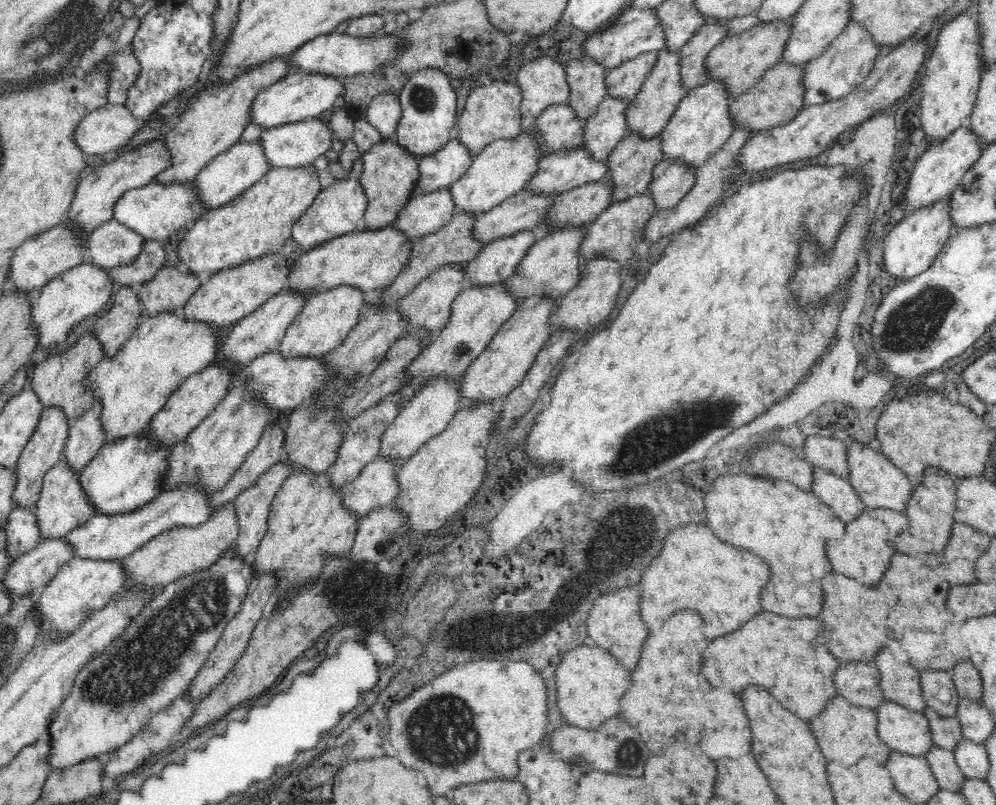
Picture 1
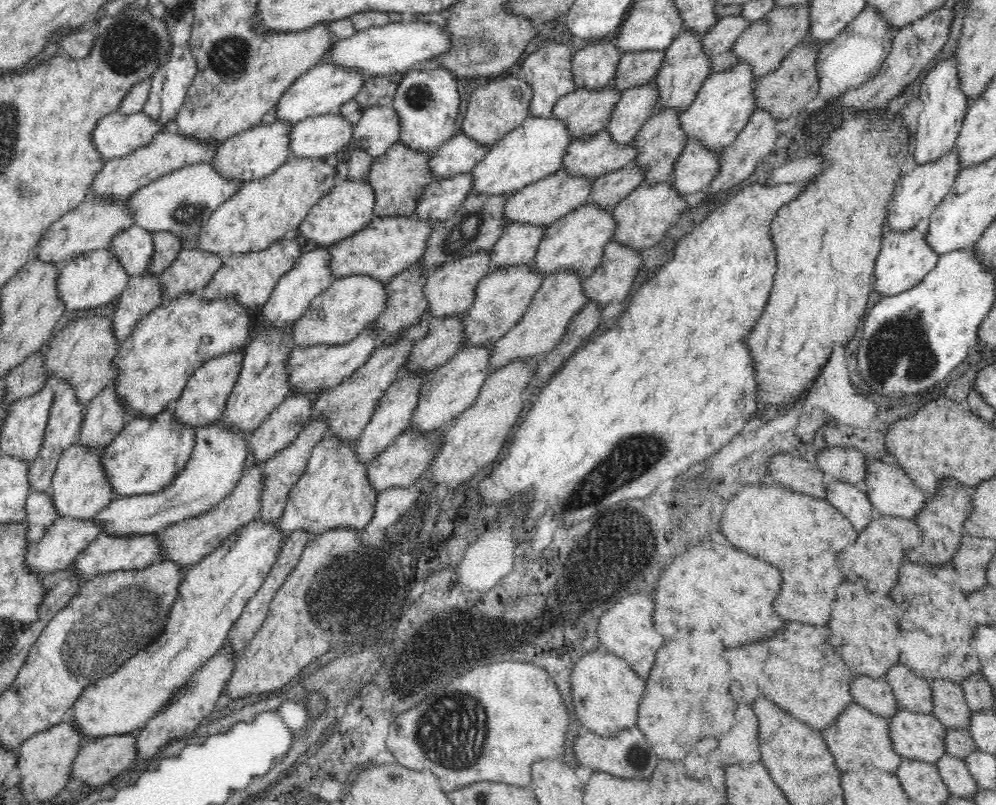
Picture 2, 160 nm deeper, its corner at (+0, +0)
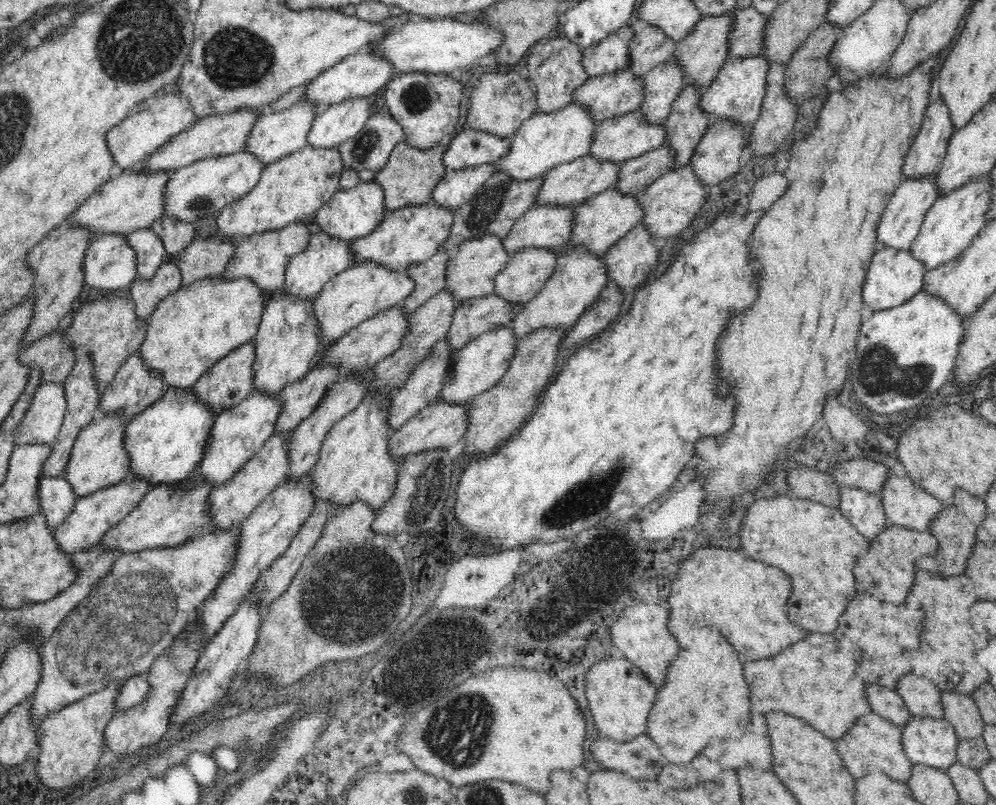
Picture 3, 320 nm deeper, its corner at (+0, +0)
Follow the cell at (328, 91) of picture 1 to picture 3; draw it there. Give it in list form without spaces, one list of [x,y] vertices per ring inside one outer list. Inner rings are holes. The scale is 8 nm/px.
[[[367,51],[352,54],[311,80],[303,102],[312,103],[314,107],[324,108],[332,104],[343,103],[344,100],[374,96],[380,90],[385,89],[396,74],[395,68],[389,63],[389,60],[381,58],[381,55],[370,54]]]

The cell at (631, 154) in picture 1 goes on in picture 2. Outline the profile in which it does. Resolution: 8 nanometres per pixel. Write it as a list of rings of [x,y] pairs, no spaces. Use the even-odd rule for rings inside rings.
[[[672,109],[660,110],[652,115],[637,132],[634,144],[636,144],[637,152],[640,152],[642,156],[638,156],[636,162],[638,166],[642,166],[641,170],[645,171],[645,180],[642,181],[642,185],[670,181],[673,165],[676,164],[688,143],[687,135],[681,130],[679,115],[680,113]]]

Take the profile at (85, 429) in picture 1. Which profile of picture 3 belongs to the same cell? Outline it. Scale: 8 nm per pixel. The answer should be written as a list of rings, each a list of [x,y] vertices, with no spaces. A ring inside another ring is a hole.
[[[141,351],[130,355],[119,371],[114,380],[109,382],[101,394],[98,404],[99,414],[111,414],[113,411],[122,410],[127,420],[132,420],[138,413],[141,413],[145,407],[154,404],[165,391],[165,383],[162,382],[160,374],[156,370],[149,370],[141,360]]]

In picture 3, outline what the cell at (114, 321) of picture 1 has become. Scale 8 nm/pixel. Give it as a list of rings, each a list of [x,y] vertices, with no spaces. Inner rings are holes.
[[[167,255],[151,279],[135,278],[130,285],[130,298],[134,302],[137,318],[148,319],[161,300],[182,287],[181,282],[180,267],[171,255]]]

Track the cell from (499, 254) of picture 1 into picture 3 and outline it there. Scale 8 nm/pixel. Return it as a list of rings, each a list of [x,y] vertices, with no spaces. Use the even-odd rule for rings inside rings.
[[[530,206],[503,238],[505,252],[512,256],[529,247],[560,248],[572,236],[573,214],[578,206]]]

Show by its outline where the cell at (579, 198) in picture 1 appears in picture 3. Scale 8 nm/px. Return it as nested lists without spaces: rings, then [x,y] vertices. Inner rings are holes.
[[[663,144],[636,158],[623,161],[619,170],[617,187],[624,194],[642,193],[648,185],[671,170],[677,152]]]

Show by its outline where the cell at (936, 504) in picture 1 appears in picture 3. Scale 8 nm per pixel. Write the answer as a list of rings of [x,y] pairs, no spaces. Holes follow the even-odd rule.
[[[945,506],[939,515],[932,521],[930,532],[939,542],[939,552],[933,552],[930,555],[924,555],[917,559],[916,568],[918,571],[932,572],[942,576],[959,576],[965,574],[968,566],[967,560],[973,554],[973,548],[978,542],[977,528],[968,520],[964,522],[966,516],[960,516],[956,506]],[[968,524],[968,528],[966,528]]]

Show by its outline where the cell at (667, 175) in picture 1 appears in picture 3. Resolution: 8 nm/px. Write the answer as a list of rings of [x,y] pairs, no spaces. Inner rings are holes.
[[[729,119],[715,120],[696,145],[696,150],[690,160],[689,165],[693,167],[697,178],[710,187],[735,176],[740,170],[740,156],[746,150],[749,134],[750,126],[741,126],[741,123],[729,122]]]

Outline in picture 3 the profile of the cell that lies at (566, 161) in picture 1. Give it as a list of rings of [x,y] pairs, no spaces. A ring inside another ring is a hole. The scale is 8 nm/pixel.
[[[640,109],[622,116],[615,116],[612,119],[604,119],[595,128],[593,143],[589,146],[589,154],[601,162],[613,160],[620,163],[636,158],[664,144],[665,130],[661,126],[662,123],[663,121],[649,122]]]

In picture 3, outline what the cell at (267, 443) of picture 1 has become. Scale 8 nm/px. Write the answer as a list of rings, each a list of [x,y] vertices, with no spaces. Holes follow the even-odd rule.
[[[317,360],[302,379],[287,384],[281,392],[282,410],[277,417],[274,434],[288,435],[293,432],[316,410],[327,390],[338,382],[341,375],[336,366],[319,366]]]

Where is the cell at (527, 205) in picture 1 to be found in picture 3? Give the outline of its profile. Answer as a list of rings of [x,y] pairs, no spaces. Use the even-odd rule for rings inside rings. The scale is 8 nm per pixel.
[[[586,154],[576,160],[555,166],[543,177],[543,183],[537,192],[534,205],[556,207],[566,207],[568,204],[580,205],[590,197],[617,186],[621,164],[622,162],[616,163],[613,160],[601,162],[601,160],[593,158],[591,154]]]

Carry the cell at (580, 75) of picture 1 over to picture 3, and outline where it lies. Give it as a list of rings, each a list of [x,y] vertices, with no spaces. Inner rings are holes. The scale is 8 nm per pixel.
[[[626,26],[608,36],[606,40],[582,48],[581,63],[589,76],[610,74],[630,66],[629,42],[637,33],[635,26]]]

